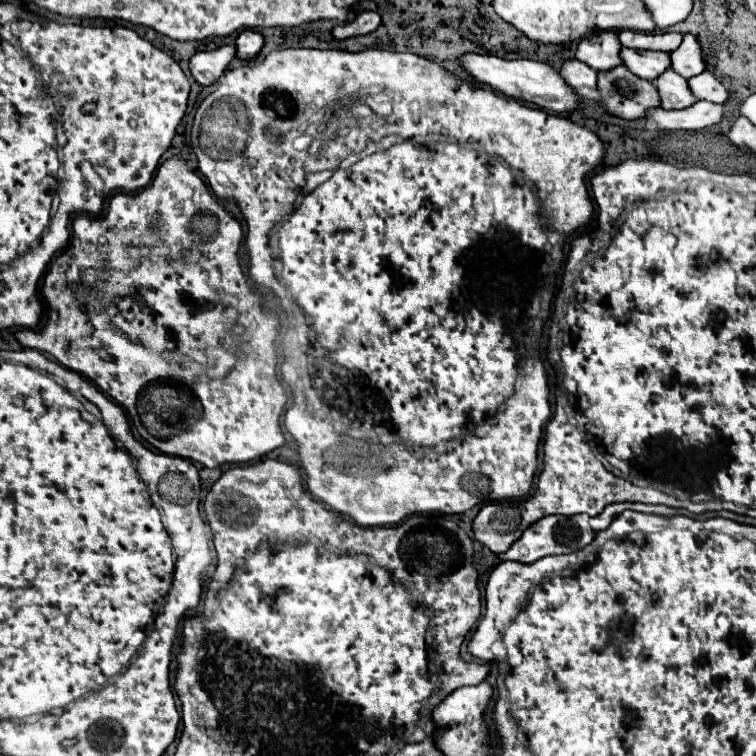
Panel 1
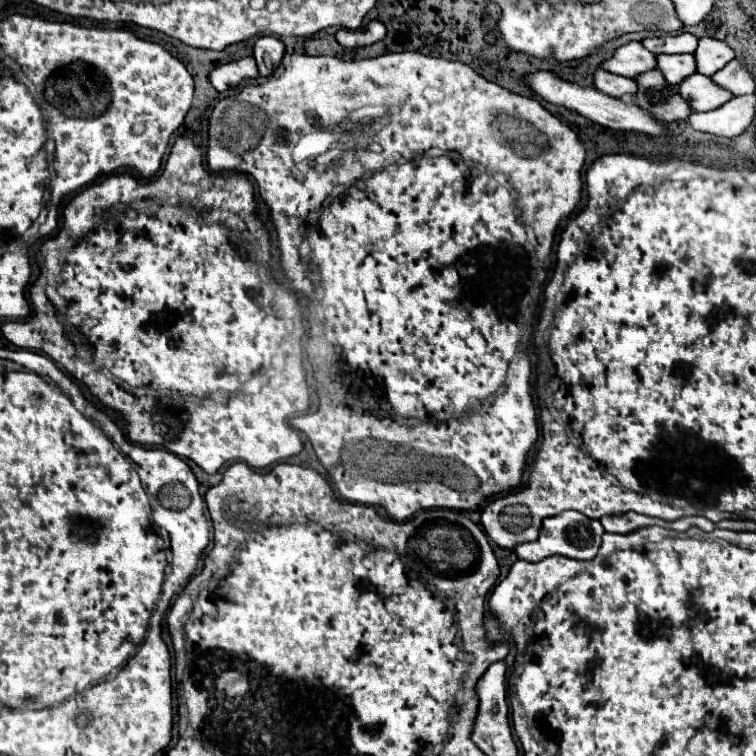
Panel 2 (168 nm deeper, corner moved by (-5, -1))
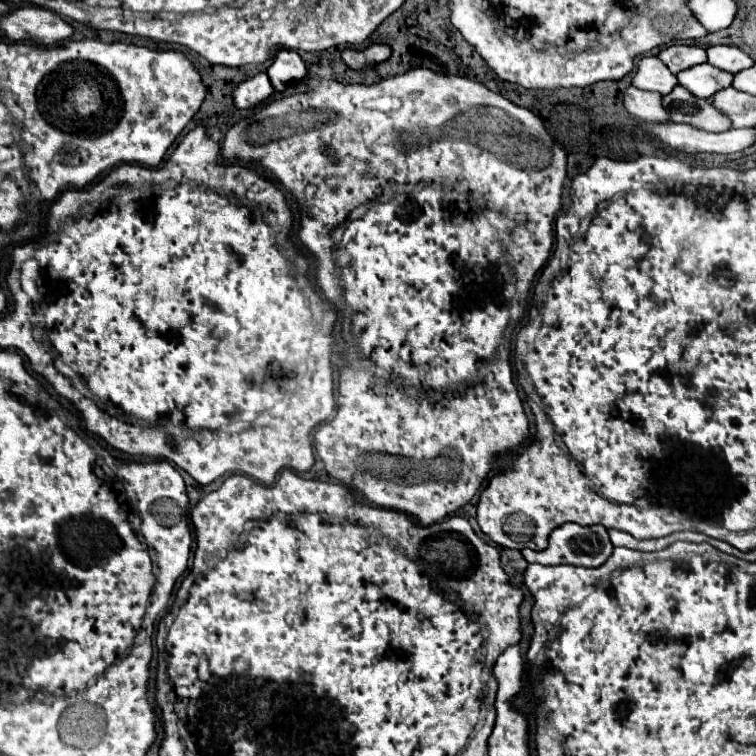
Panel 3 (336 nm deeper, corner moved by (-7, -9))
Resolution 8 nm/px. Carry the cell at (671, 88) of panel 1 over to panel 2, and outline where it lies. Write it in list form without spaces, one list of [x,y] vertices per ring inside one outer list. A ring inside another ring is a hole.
[[[694,73],[690,79],[686,79],[686,83],[680,83],[678,91],[682,91],[682,95],[694,103],[694,111],[714,111],[734,97],[728,89],[716,85],[712,77],[700,73]]]

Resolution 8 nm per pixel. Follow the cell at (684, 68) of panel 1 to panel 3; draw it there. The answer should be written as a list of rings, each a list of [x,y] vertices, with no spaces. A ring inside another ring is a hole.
[[[720,45],[720,47],[708,47],[708,63],[714,67],[720,67],[722,71],[728,73],[738,73],[742,69],[748,69],[754,65],[754,61],[738,47],[728,47],[728,45]]]

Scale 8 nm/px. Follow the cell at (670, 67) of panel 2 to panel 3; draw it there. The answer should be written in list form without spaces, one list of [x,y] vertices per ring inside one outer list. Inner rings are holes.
[[[700,63],[696,67],[690,67],[688,71],[680,71],[680,75],[676,75],[676,79],[678,79],[678,83],[682,87],[692,91],[692,95],[710,97],[718,89],[730,87],[732,73],[716,69],[716,67],[708,65],[708,63]]]

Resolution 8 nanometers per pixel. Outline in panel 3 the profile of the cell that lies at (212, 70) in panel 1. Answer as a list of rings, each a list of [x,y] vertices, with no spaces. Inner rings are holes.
[[[258,73],[242,83],[238,83],[232,89],[232,101],[238,109],[246,109],[246,107],[256,107],[258,103],[262,103],[264,99],[268,99],[274,93],[270,79],[266,73]]]

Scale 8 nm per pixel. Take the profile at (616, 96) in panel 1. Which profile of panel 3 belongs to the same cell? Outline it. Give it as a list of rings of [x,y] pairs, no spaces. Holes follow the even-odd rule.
[[[676,85],[672,93],[662,97],[662,105],[668,109],[670,119],[676,123],[686,123],[712,133],[730,129],[730,121],[726,119],[726,115],[712,107],[710,99],[698,99],[680,85]]]

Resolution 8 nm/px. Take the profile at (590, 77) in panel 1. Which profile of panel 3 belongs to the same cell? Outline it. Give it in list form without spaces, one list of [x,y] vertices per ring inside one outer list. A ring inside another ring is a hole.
[[[628,87],[622,93],[622,103],[632,117],[638,117],[638,119],[644,119],[644,121],[668,121],[670,115],[662,107],[660,97],[662,95],[658,95],[658,93]]]

